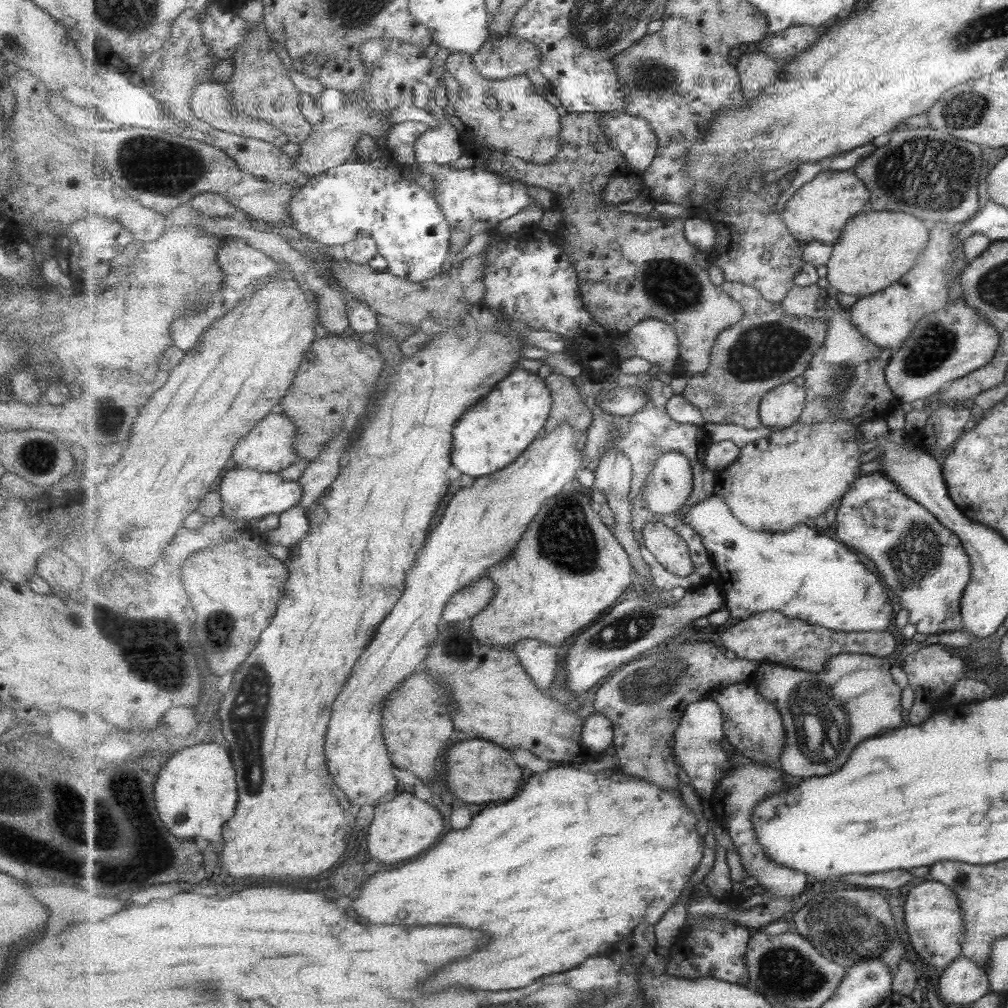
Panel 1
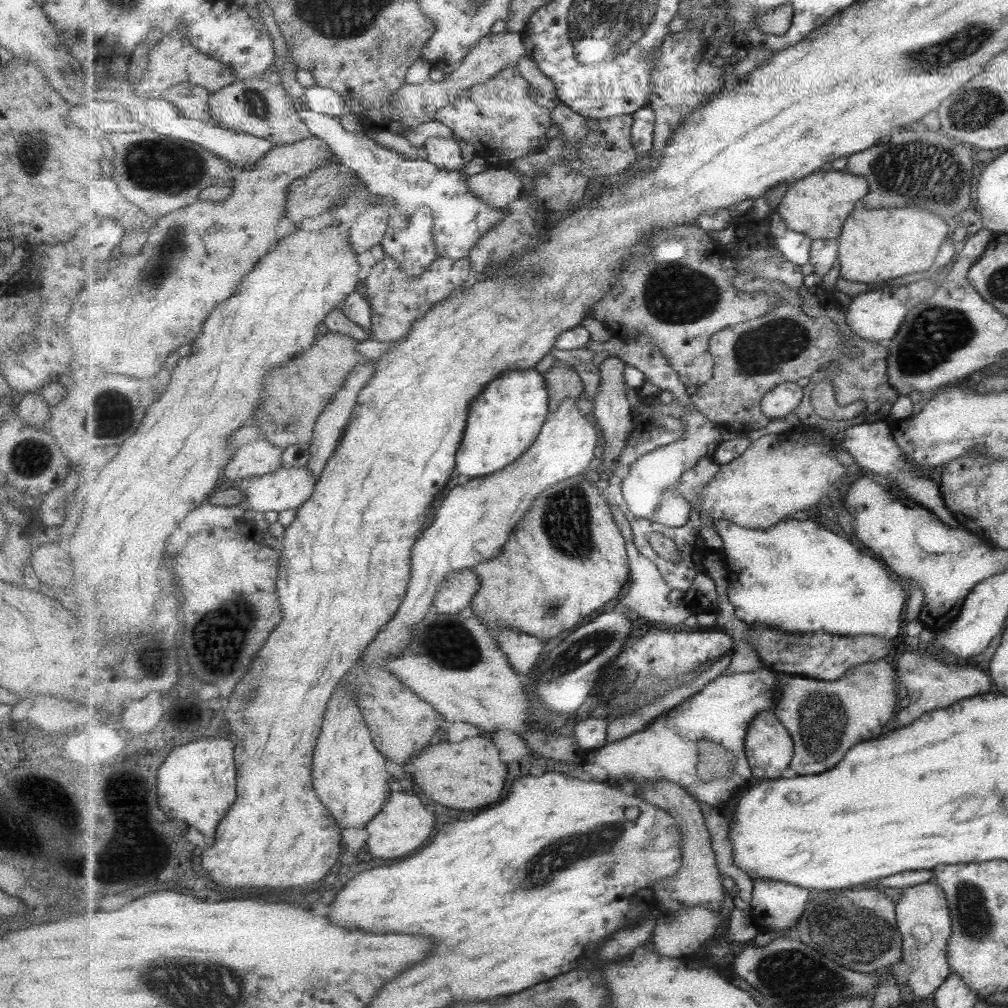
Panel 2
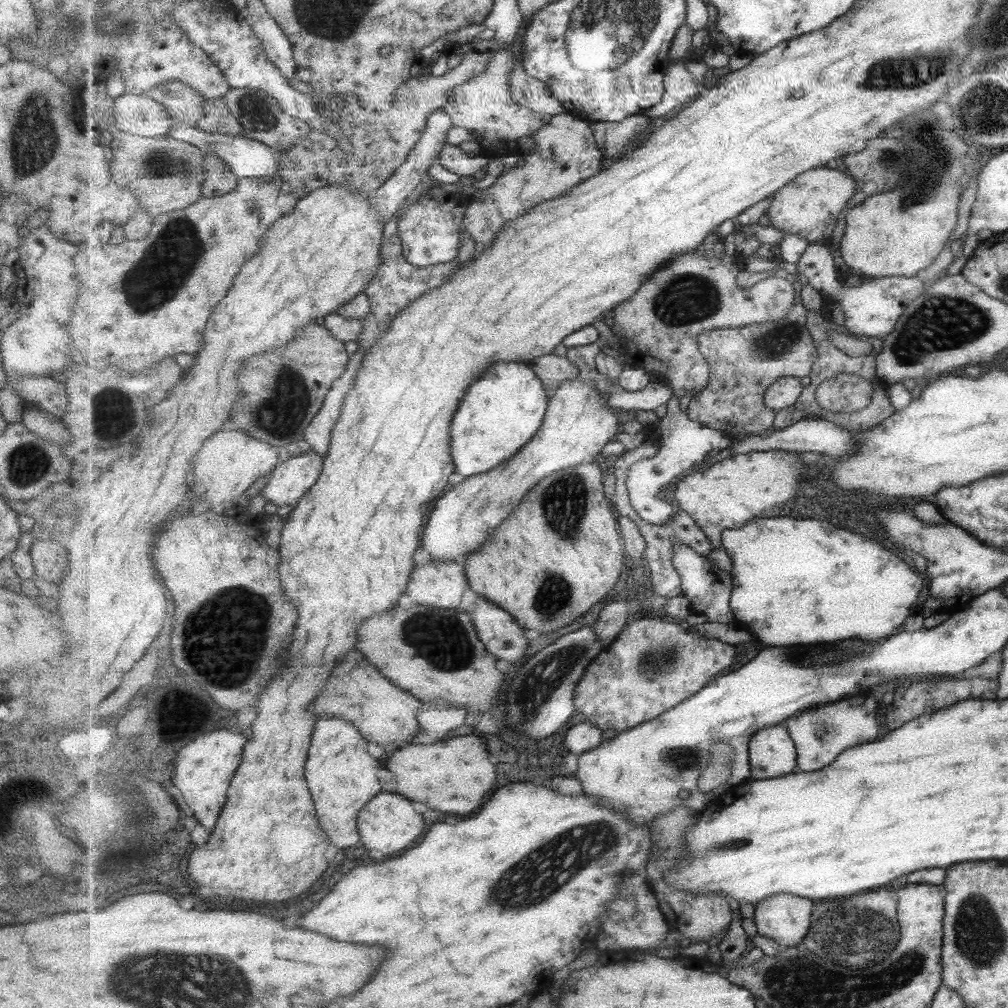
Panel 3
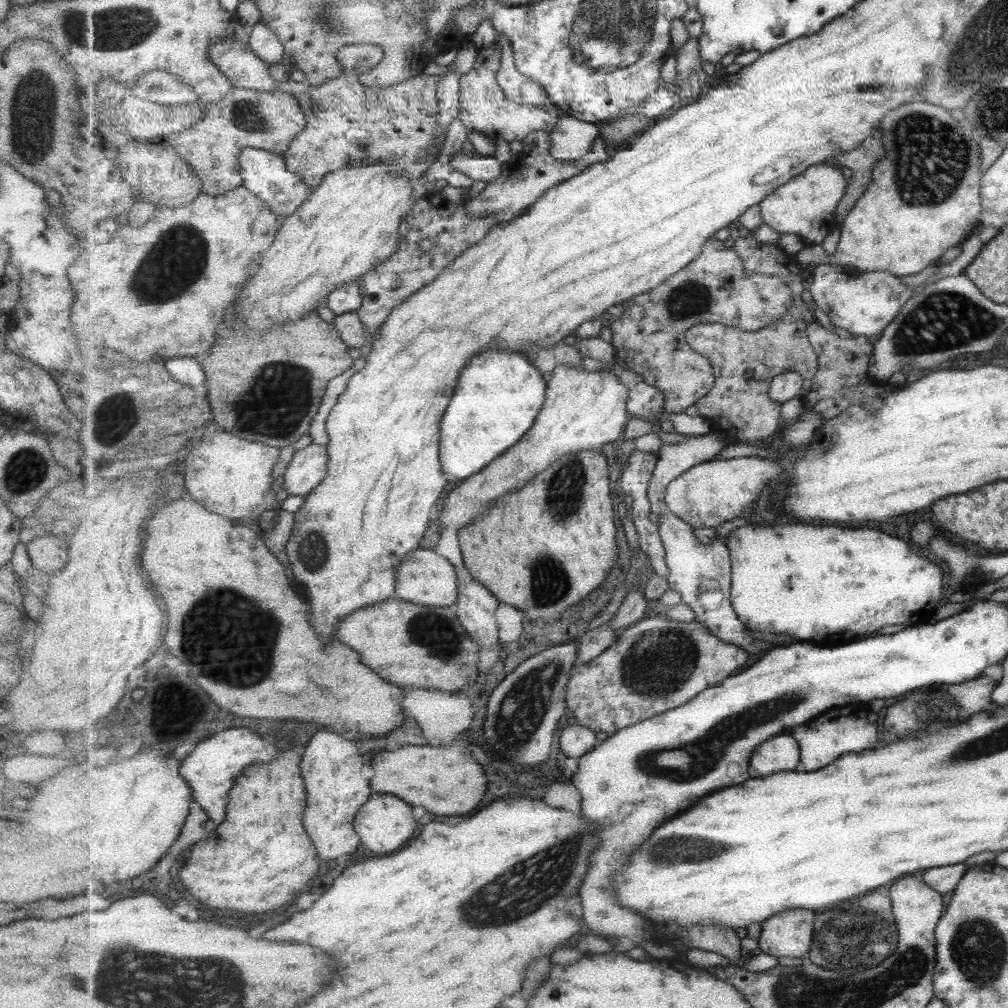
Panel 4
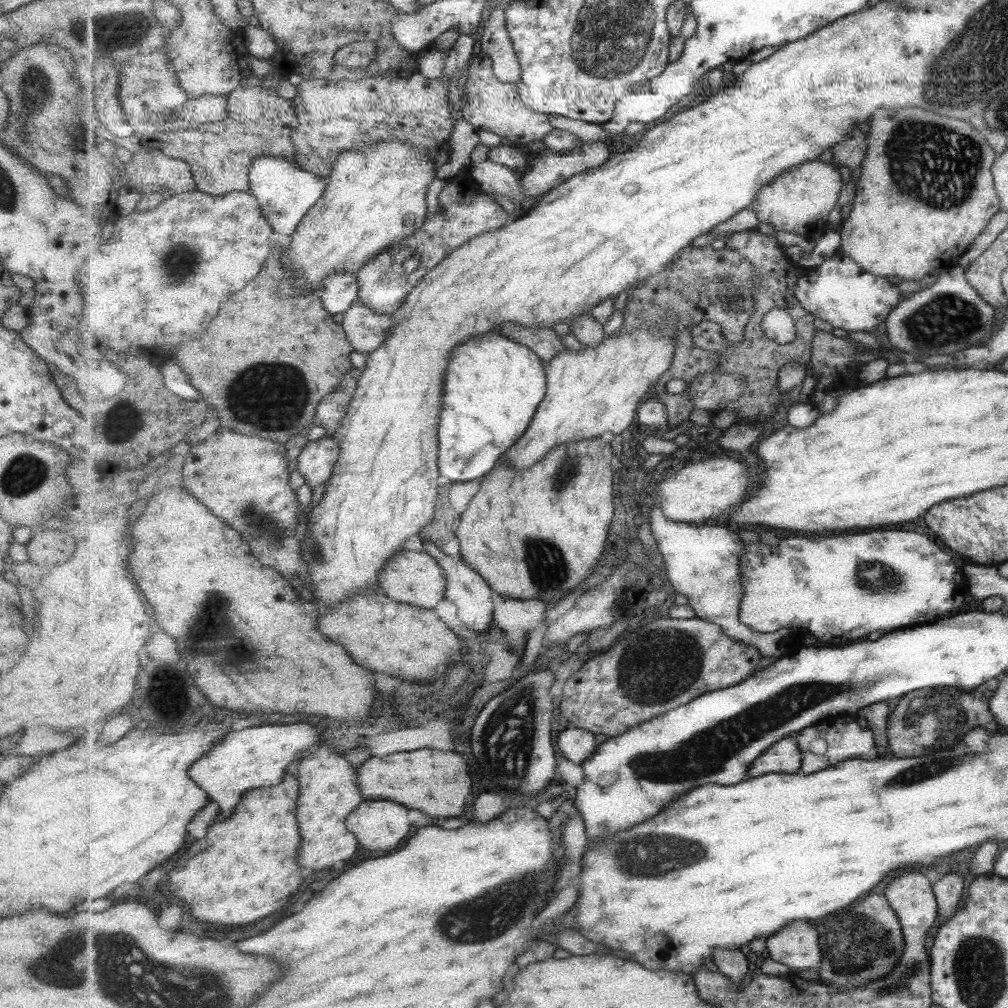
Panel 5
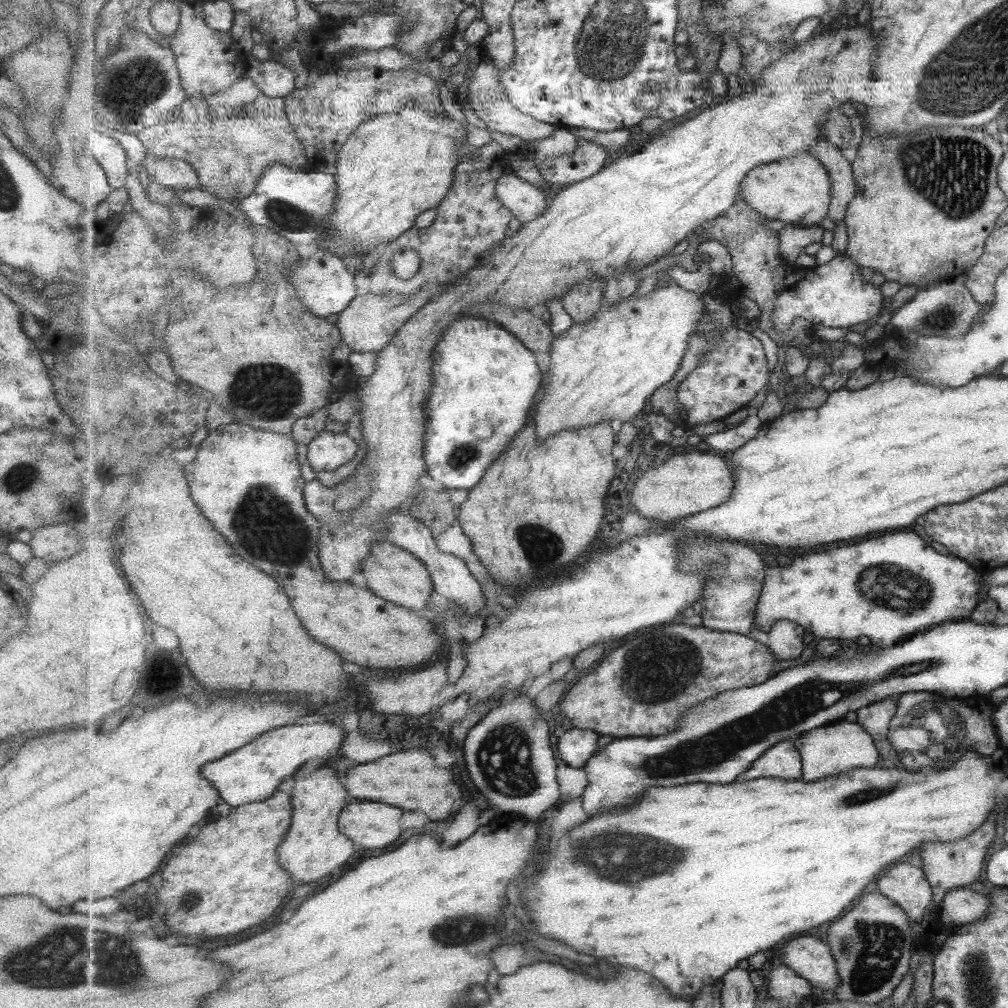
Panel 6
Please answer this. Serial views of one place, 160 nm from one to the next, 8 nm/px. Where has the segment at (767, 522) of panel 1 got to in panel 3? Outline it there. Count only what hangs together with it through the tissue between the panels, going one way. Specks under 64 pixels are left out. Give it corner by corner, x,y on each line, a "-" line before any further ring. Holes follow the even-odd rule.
784,450
729,456
704,471
680,478
673,491
675,504
698,522
714,548
721,548
725,529
743,528
749,520
761,516
767,509
797,498
806,466
798,453

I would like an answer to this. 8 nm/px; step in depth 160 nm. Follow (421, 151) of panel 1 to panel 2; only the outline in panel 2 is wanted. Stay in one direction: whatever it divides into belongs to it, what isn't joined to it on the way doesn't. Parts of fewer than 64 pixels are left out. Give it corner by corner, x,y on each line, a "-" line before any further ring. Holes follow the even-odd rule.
429,138
424,146
427,161
441,169
463,169
465,158
456,138

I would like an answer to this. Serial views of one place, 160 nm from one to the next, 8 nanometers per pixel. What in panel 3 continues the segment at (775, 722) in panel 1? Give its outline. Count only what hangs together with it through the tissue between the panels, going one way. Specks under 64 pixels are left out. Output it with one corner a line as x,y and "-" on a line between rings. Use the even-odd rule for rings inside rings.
784,724
762,728
751,740
753,780
773,779
798,771
798,750

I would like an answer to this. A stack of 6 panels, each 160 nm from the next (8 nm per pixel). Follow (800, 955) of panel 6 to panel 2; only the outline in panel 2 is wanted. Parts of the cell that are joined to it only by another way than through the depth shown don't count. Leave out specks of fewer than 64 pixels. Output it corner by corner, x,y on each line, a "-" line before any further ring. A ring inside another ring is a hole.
757,879
753,886
751,912
761,930
791,928
797,924
808,906
809,889
777,882

